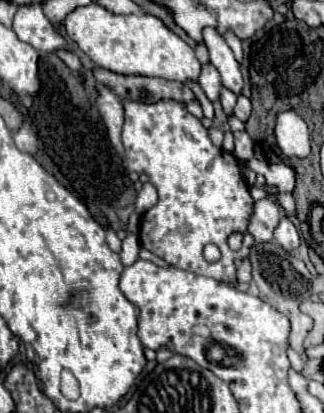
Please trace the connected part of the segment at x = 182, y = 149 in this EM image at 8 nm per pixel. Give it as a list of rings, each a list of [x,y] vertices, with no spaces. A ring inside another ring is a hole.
[[[123,101],[123,109],[125,167],[135,173],[147,173],[159,193],[157,205],[141,219],[141,245],[173,267],[233,283],[235,261],[247,257],[253,245],[253,237],[247,231],[253,197],[241,179],[239,161],[233,153],[215,147],[201,121],[185,105],[179,105],[179,101]],[[231,233],[243,235],[243,247],[239,251],[233,251],[227,243]],[[207,243],[219,247],[219,261],[205,261],[203,249]]]

